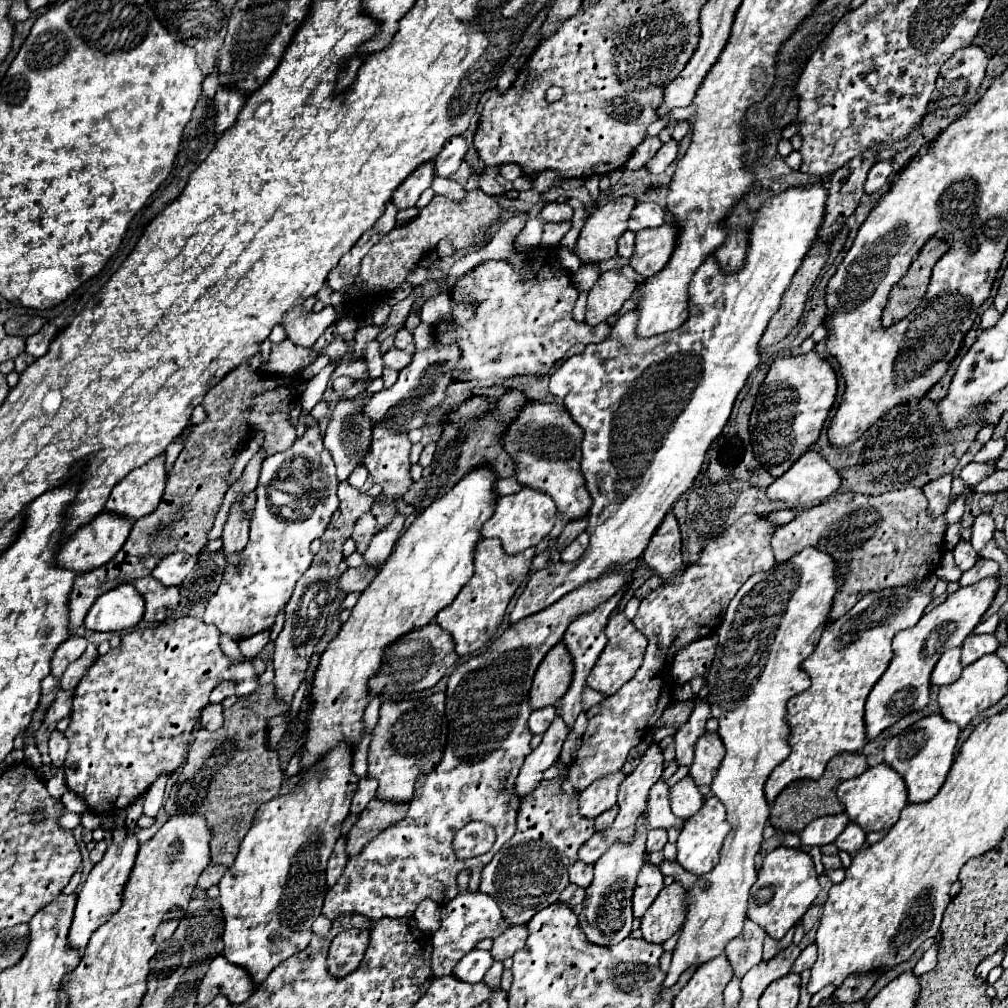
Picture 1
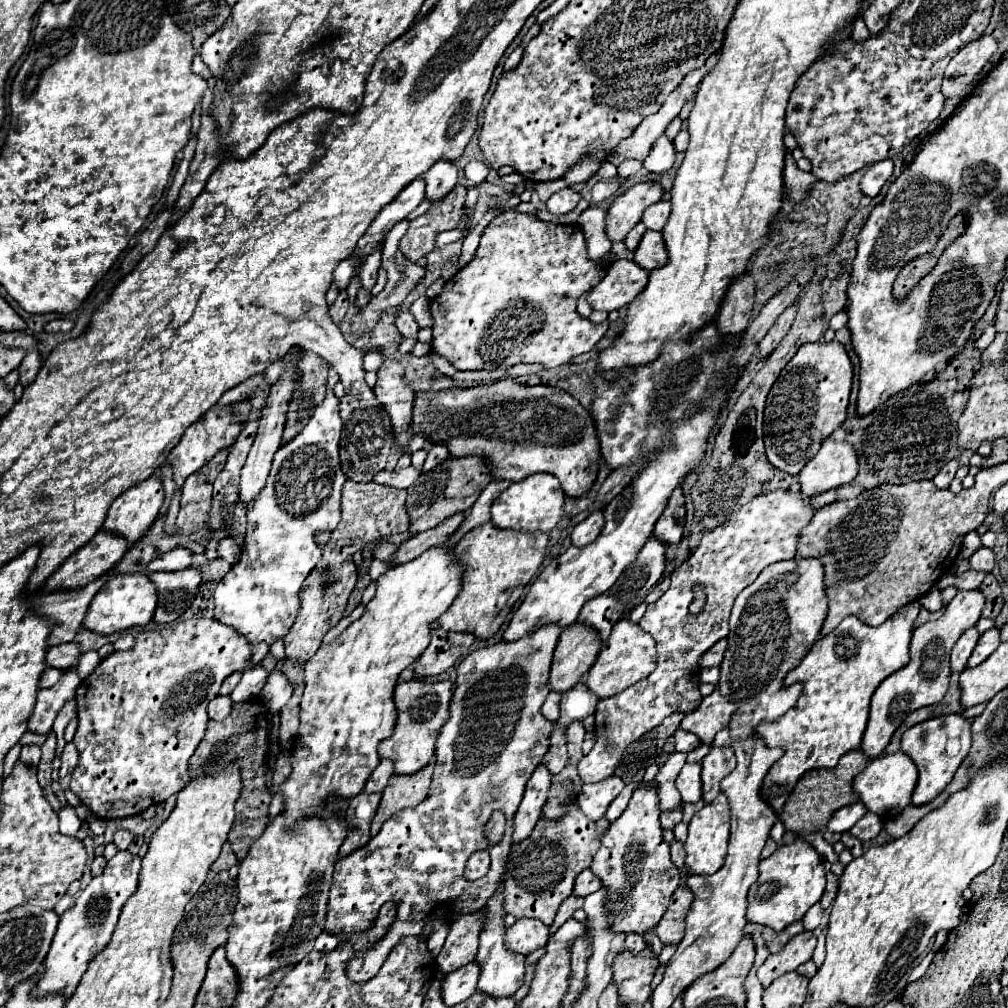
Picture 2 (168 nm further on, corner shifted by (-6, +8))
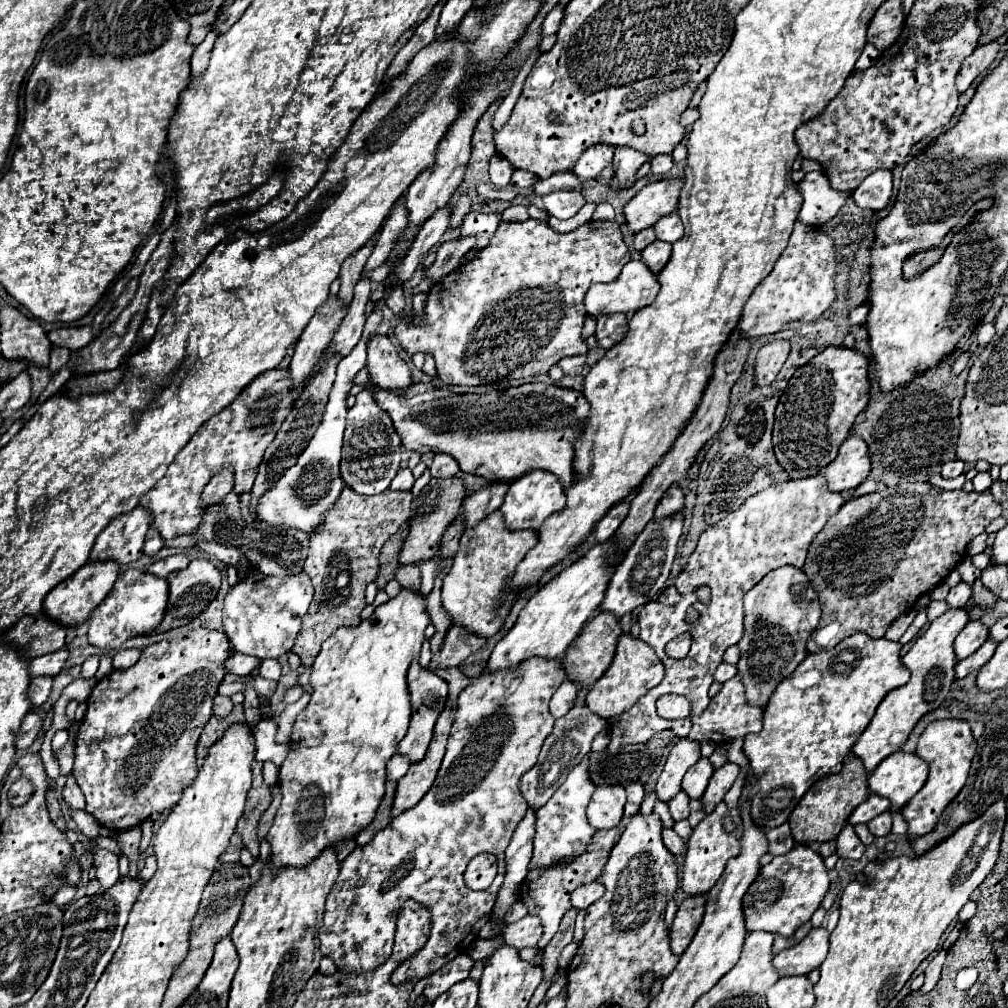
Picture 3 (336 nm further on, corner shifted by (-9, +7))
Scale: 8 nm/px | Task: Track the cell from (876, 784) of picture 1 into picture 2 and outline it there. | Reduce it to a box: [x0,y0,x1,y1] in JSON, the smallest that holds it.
[853,754,917,820]

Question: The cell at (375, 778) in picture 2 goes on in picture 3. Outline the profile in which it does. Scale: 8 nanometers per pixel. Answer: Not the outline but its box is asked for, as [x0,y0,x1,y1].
[386,755,410,781]

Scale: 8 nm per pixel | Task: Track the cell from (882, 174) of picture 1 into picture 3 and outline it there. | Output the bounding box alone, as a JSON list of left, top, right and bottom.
[852,169,892,211]

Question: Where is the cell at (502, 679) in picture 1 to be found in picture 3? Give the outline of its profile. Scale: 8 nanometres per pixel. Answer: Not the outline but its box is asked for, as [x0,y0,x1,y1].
[320,657,566,983]

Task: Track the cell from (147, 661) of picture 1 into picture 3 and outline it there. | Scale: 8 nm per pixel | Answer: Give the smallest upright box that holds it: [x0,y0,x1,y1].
[74,627,230,831]

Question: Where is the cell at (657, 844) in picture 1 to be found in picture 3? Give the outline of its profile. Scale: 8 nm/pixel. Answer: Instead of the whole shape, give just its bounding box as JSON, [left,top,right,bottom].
[668,791,690,821]

